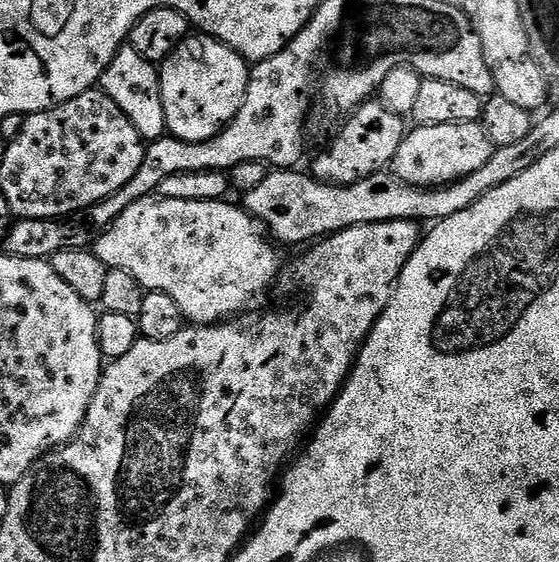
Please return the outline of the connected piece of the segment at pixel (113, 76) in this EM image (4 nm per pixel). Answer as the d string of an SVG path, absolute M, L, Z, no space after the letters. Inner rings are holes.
M129 43L122 46L122 50L108 63L100 82L102 92L132 119L132 127L140 131L143 141L159 141L167 136L166 116L164 115L164 99L162 98L162 79L160 69L155 62L144 59L140 51L136 51Z

